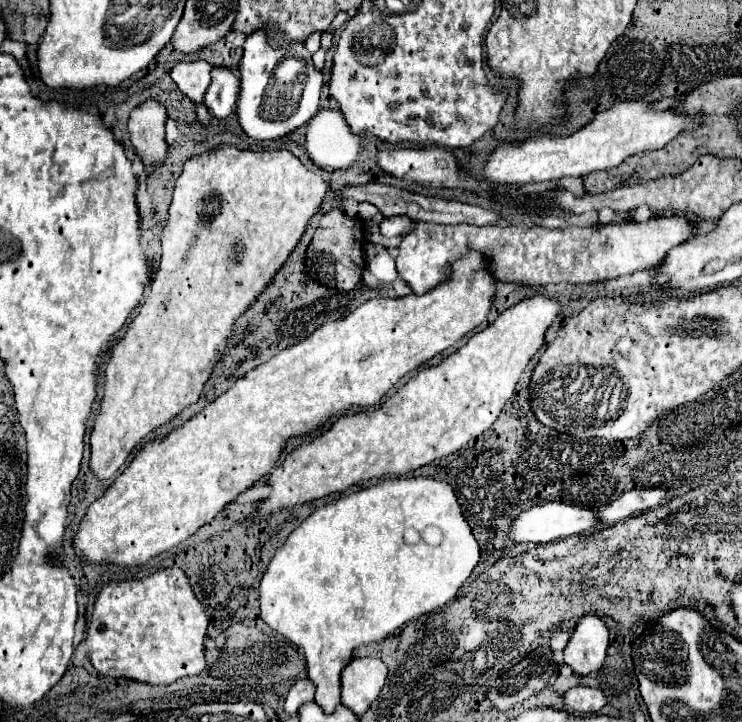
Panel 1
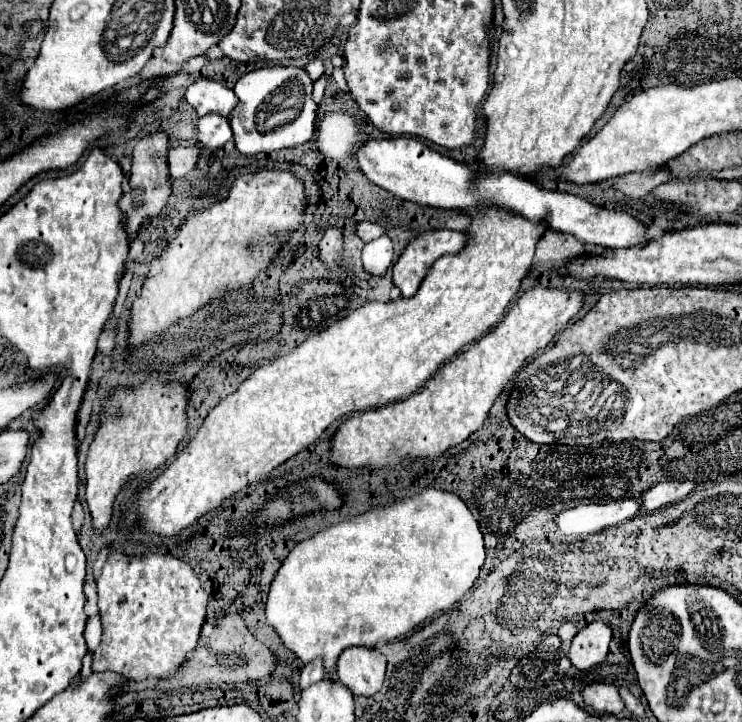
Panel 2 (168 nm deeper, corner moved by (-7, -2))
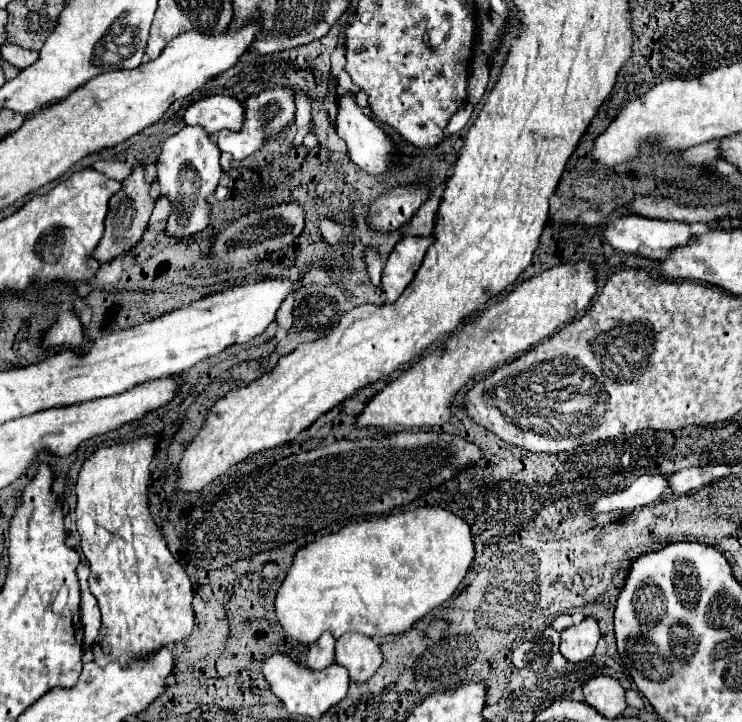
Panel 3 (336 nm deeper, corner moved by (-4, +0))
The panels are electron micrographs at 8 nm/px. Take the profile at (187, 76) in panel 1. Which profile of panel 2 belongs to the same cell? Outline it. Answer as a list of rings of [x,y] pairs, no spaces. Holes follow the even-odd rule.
[[[198,76],[186,88],[184,98],[196,108],[198,116],[204,116],[208,112],[218,112],[222,116],[228,116],[238,104],[238,98],[232,88],[222,86],[222,82],[214,82],[212,78],[202,78],[202,76]]]

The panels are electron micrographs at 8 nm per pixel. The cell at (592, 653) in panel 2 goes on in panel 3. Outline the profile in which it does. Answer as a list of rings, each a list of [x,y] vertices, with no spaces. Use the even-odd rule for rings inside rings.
[[[585,618],[561,632],[561,654],[569,662],[583,662],[593,656],[597,642],[601,638],[595,618]]]

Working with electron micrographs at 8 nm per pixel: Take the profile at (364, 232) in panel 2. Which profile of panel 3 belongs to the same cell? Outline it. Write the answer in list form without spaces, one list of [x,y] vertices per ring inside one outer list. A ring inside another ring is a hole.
[[[321,220],[319,228],[329,244],[337,244],[341,240],[341,228],[337,224],[331,224],[331,220]]]

